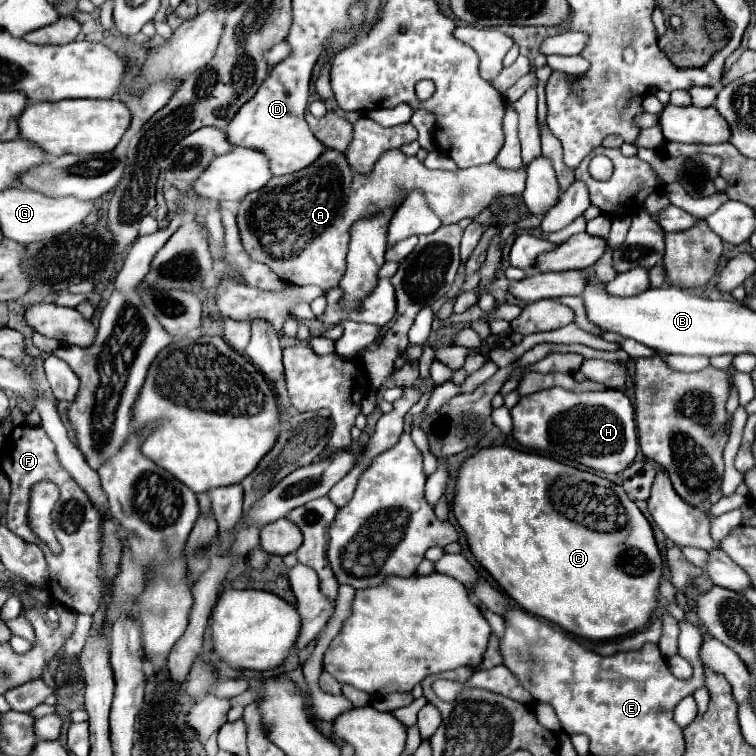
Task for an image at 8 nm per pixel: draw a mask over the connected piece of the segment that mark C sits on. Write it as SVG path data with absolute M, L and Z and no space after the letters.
M488 446L488 448L480 448L474 456L466 458L460 464L456 486L454 486L452 512L456 516L458 526L466 534L468 548L470 548L472 556L476 558L476 562L482 568L486 568L490 572L490 576L502 586L502 590L512 600L516 600L518 606L524 608L526 612L540 616L540 618L546 618L546 620L562 626L566 632L580 636L580 638L586 638L586 640L594 640L594 642L620 638L624 634L632 634L636 630L642 630L648 624L648 618L650 618L652 610L656 608L656 600L658 600L656 588L658 588L658 582L662 576L662 558L660 558L660 550L656 546L656 540L654 540L654 534L652 534L648 520L642 516L642 512L634 504L634 500L630 500L628 494L624 494L624 488L620 484L614 484L602 476L588 472L588 470L580 470L580 468L562 464L562 462L548 458L548 456L528 454L522 450L514 450L510 446Z

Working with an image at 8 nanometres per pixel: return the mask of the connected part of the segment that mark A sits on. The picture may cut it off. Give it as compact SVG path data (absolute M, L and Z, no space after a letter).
M326 150L324 156L320 156L312 166L290 176L272 178L272 182L268 182L264 190L256 190L240 202L238 228L240 228L244 250L254 262L262 262L270 266L270 270L278 274L280 280L296 286L314 284L314 286L320 286L324 292L328 292L336 288L340 278L344 276L350 226L368 214L376 214L384 210L384 206L400 204L414 188L420 188L426 194L430 208L438 214L442 224L452 224L462 218L478 216L484 208L490 206L492 198L498 196L500 192L506 196L520 196L526 188L526 168L522 166L518 170L508 170L498 166L496 162L490 162L490 164L472 166L472 168L454 170L454 172L428 170L426 166L422 166L422 162L416 156L410 158L402 152L388 152L388 154L382 154L382 158L376 162L370 174L362 176L348 166L342 152Z

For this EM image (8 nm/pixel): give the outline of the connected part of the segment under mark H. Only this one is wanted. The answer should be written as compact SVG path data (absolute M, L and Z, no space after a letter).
M548 388L530 396L522 396L510 414L514 420L512 436L522 446L564 460L580 462L592 470L618 474L632 464L638 452L634 408L622 390L570 392L566 388Z

